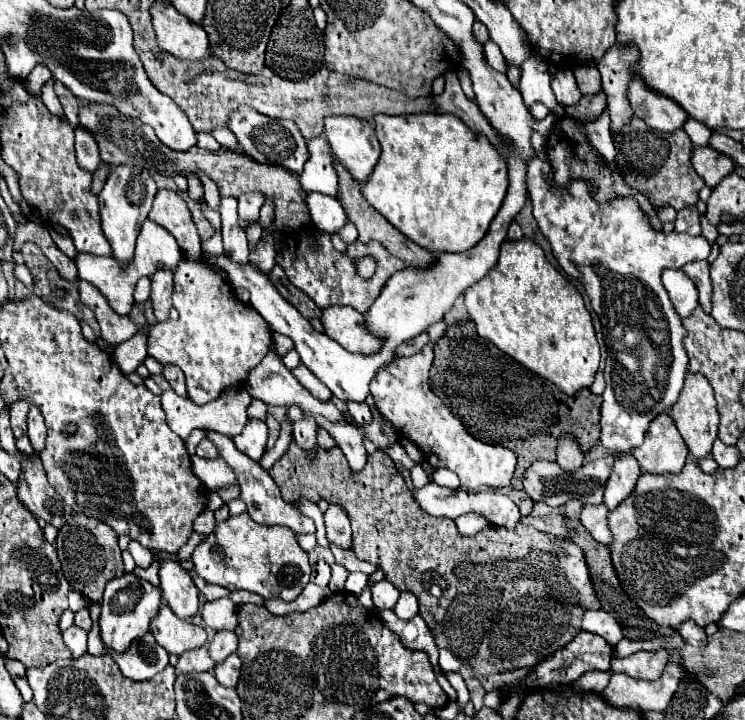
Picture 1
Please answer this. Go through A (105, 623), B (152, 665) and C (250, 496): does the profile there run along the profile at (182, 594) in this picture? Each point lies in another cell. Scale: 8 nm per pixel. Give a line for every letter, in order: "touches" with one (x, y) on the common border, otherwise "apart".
A: touches (161, 594)
B: apart
C: apart

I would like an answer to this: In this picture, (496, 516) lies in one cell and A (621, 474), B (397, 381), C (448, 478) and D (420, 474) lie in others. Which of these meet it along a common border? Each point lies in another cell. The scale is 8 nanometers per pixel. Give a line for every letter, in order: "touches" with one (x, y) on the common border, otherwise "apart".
A: apart
B: touches (467, 489)
C: touches (443, 486)
D: touches (412, 481)

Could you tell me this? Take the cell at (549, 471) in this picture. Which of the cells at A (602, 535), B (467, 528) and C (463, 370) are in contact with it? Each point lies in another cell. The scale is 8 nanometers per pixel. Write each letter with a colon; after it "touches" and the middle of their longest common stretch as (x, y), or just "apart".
A: touches (593, 504)
B: apart
C: touches (538, 460)

